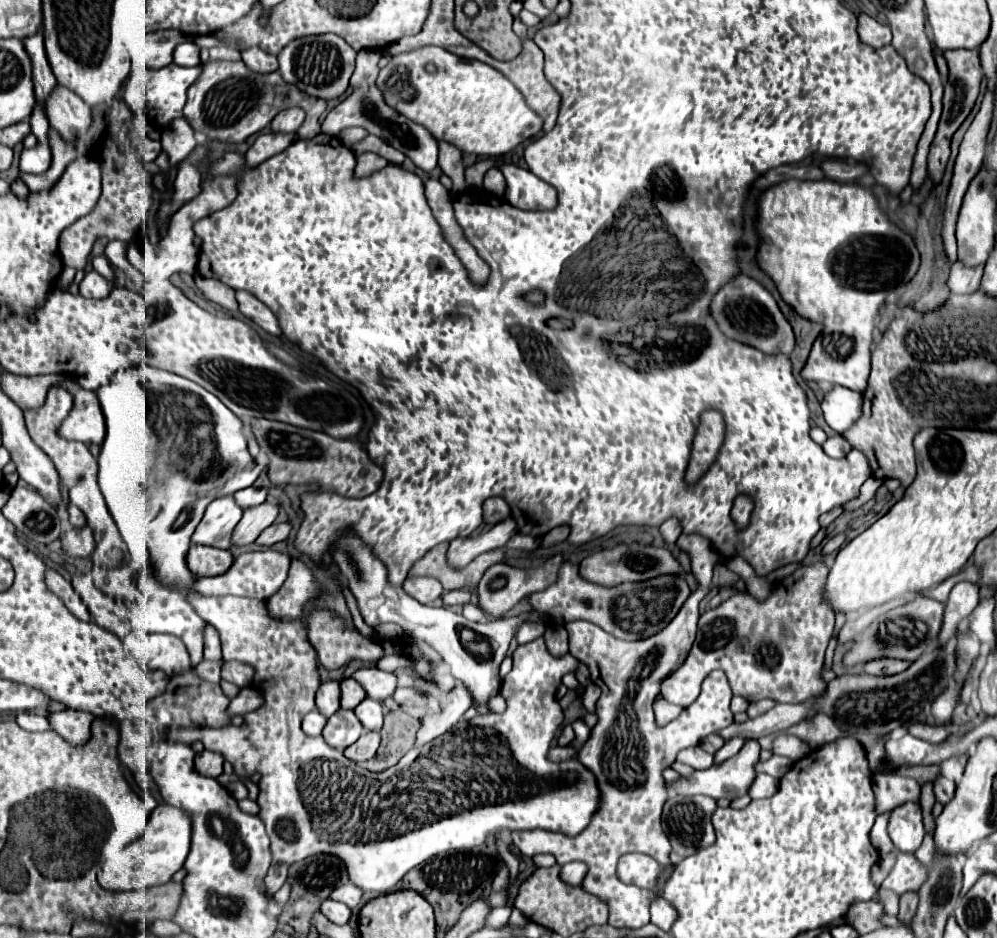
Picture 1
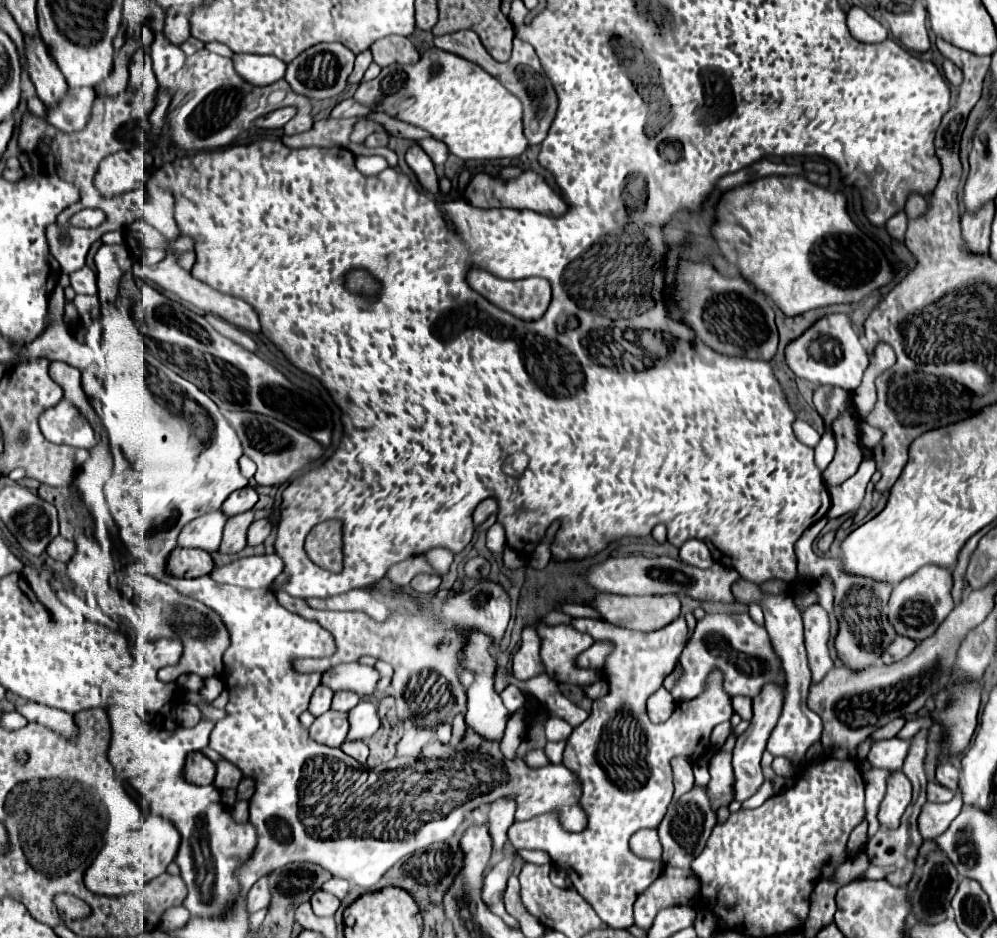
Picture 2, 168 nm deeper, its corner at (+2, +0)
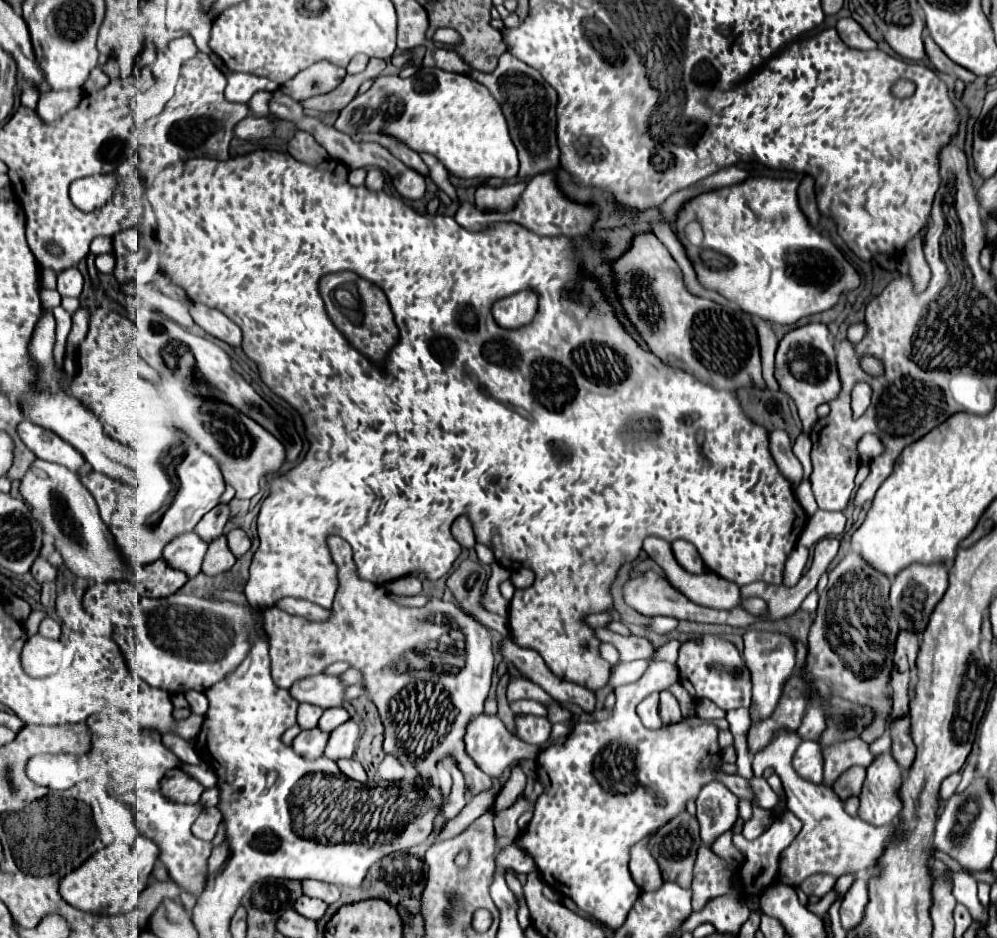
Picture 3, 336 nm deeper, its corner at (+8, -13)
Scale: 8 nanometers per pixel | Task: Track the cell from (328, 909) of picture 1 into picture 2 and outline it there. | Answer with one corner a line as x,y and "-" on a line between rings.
318,891
318,893
314,893
314,897
310,899
310,903
312,903
314,913
320,915
320,917
330,917
330,915
334,915
336,909
340,907
338,897
334,897
334,895
326,893
326,891

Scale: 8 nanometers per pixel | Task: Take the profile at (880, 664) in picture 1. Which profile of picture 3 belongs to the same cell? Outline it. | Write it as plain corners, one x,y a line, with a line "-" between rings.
900,632
898,638
896,638
896,658
906,656
908,658
908,664
912,668
914,666
914,660
916,660
916,654
918,654
916,634
904,634
904,632

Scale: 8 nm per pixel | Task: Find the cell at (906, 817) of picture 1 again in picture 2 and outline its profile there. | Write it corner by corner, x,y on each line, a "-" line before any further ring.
892,771
886,783
886,795
880,801
880,809
878,809
878,819
882,827
896,829
910,799
912,799
912,785
908,777
902,771

